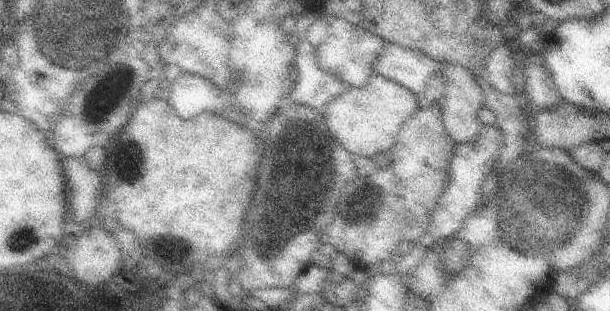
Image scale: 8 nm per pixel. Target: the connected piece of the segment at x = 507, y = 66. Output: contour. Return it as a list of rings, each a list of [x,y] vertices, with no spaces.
[[[499,44],[497,48],[493,48],[489,52],[489,56],[485,58],[485,76],[487,82],[501,94],[511,94],[513,96],[513,84],[511,78],[515,76],[515,68],[513,68],[513,56],[511,50],[503,44]]]

